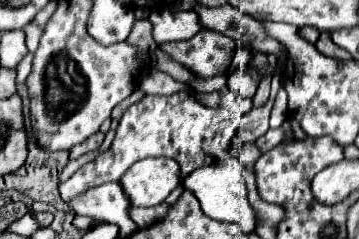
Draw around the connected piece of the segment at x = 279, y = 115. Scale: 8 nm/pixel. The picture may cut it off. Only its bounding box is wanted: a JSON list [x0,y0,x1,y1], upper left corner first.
[269,87,288,128]

